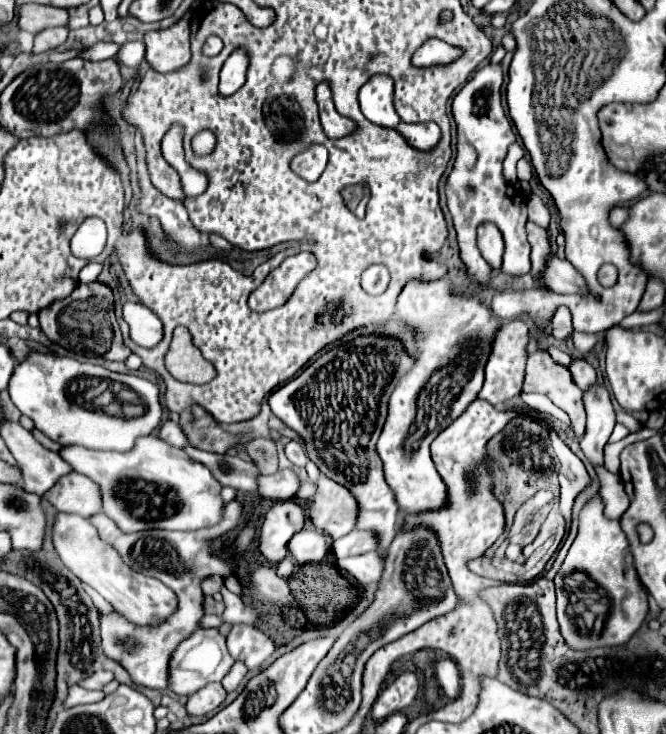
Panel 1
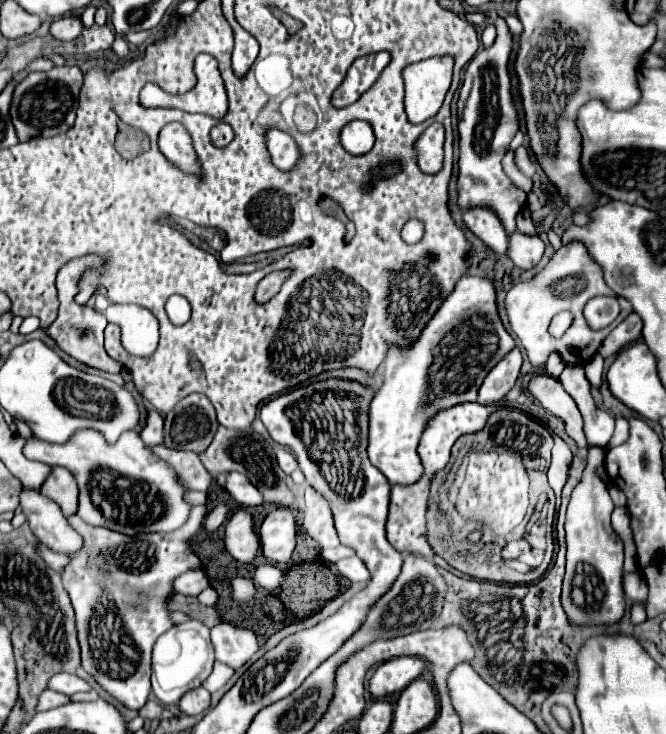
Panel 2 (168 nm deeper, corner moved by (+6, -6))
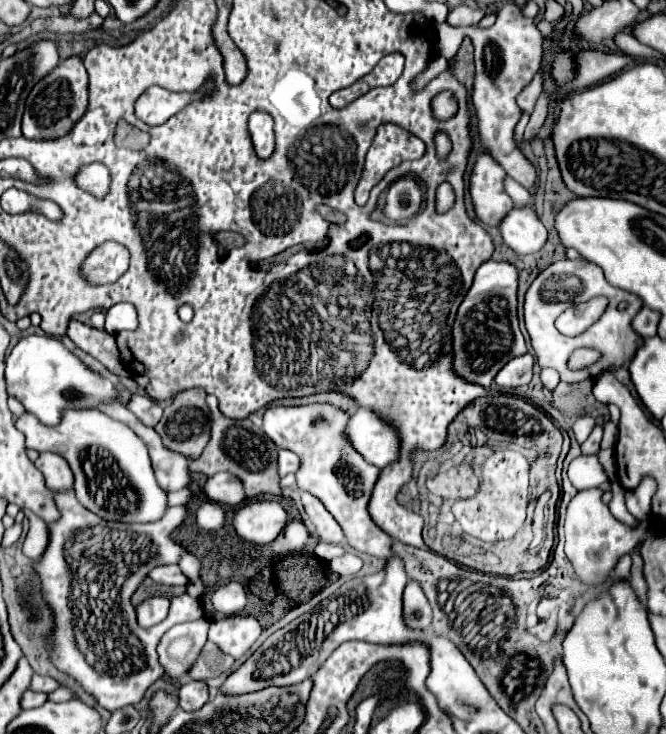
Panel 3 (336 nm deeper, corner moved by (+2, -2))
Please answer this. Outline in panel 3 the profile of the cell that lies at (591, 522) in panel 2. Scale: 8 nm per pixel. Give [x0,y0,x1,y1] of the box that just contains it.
[565,488,649,588]

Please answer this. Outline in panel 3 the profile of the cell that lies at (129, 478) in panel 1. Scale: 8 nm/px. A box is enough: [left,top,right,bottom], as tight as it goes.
[15,410,167,522]

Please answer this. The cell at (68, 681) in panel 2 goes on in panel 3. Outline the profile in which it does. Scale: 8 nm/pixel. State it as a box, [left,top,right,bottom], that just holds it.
[31,674,59,694]

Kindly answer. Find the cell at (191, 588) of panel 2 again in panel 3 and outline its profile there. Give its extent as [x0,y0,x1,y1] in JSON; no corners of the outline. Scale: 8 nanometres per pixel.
[149,564,187,586]

